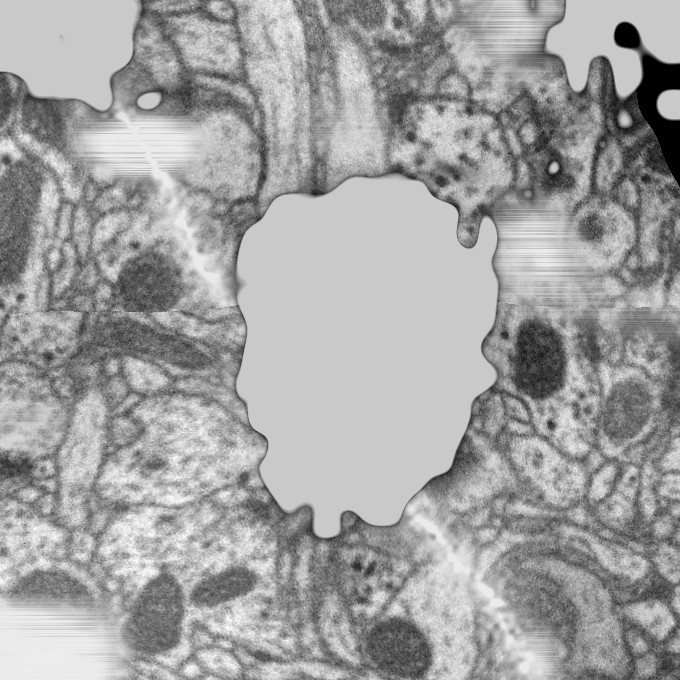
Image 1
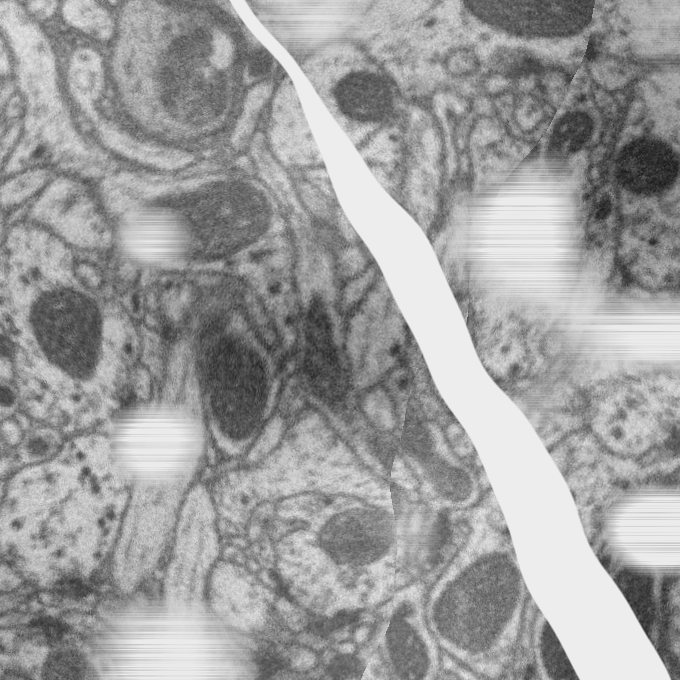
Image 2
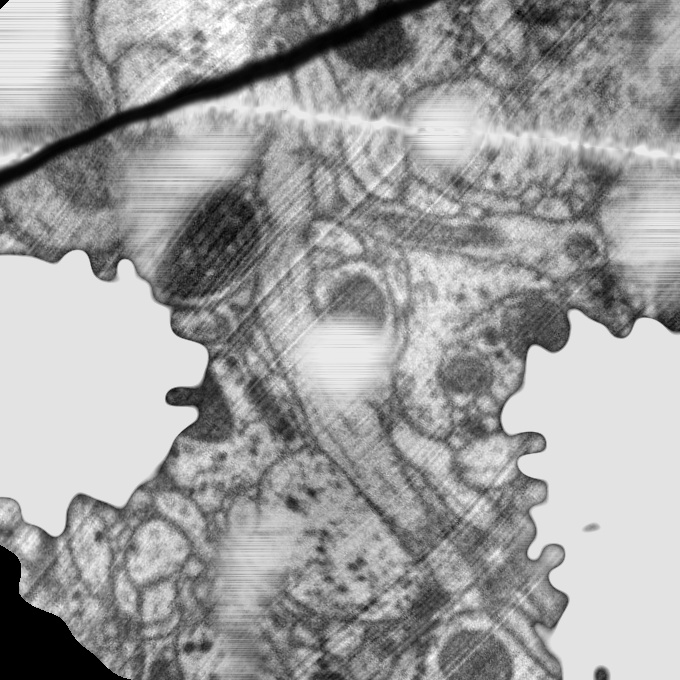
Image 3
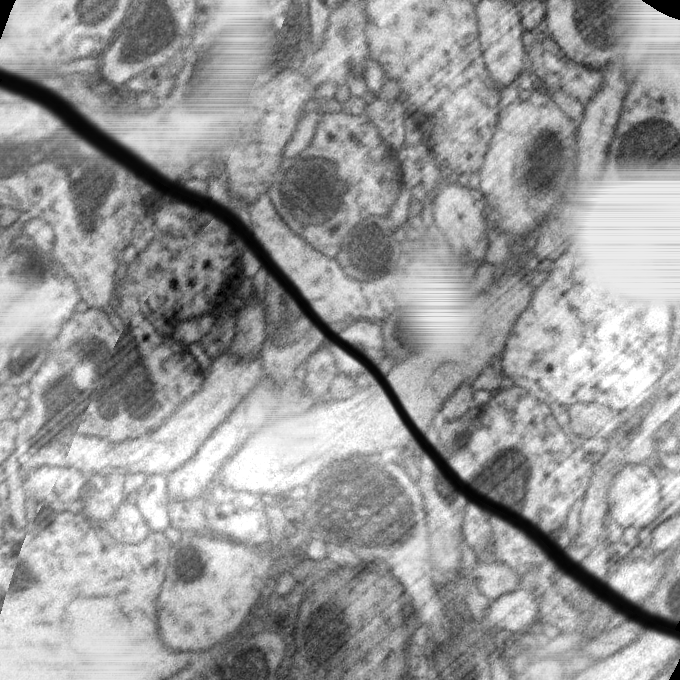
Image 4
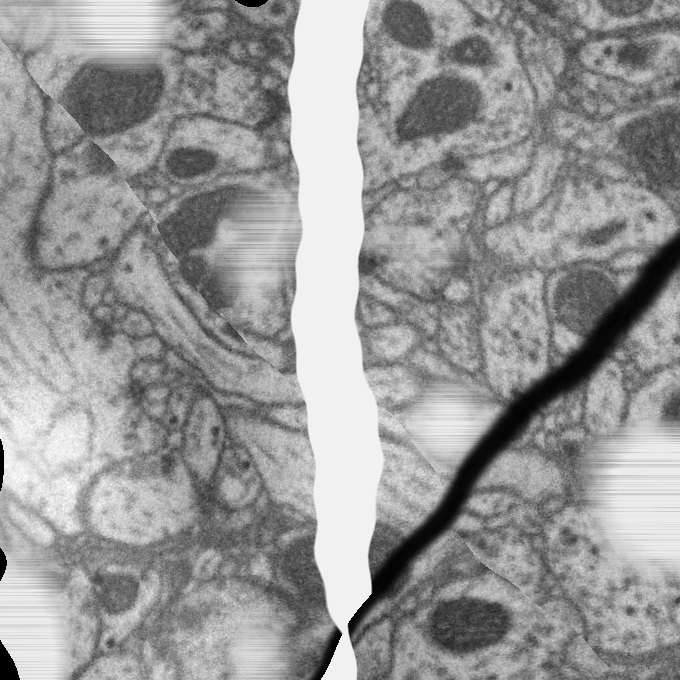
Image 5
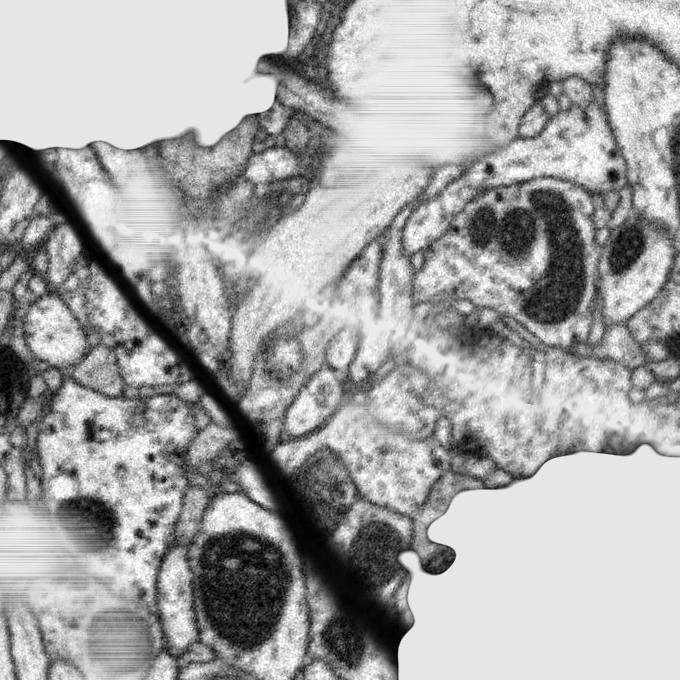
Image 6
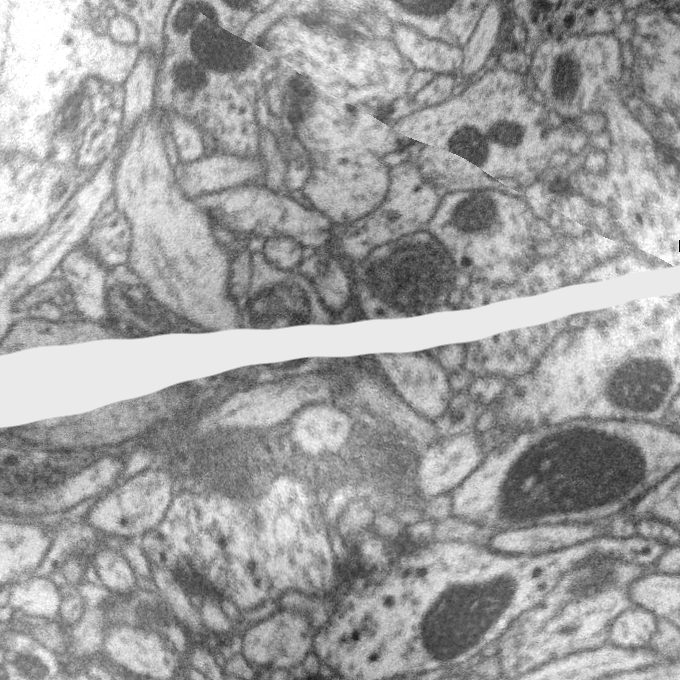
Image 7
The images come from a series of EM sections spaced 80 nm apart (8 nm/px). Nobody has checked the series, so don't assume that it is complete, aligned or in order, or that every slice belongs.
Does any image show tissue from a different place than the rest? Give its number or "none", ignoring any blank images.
none

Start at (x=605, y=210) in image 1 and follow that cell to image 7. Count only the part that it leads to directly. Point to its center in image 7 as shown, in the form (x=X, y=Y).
(x=287, y=638)

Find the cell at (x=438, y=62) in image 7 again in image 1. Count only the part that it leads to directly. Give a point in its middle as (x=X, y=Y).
(x=8, y=203)

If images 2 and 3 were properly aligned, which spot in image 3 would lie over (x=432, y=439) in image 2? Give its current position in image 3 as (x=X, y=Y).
(x=521, y=228)

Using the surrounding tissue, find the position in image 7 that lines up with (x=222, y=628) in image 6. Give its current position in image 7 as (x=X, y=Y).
(x=612, y=495)

